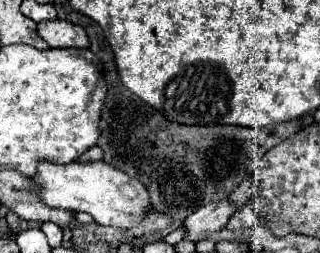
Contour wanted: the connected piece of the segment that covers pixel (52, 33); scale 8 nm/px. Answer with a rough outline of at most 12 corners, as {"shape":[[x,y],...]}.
{"shape":[[66,20],[40,22],[50,48],[88,48],[84,28]]}

